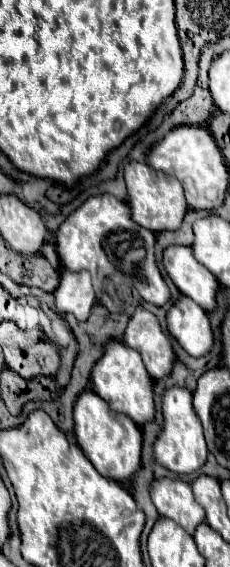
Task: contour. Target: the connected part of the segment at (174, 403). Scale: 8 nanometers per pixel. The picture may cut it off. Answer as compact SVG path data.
M171 387L163 395L163 415L165 415L165 425L163 431L159 433L153 451L155 451L155 461L167 467L173 473L191 473L197 471L205 459L207 459L207 445L203 439L201 423L193 411L193 401L191 393L183 387Z

